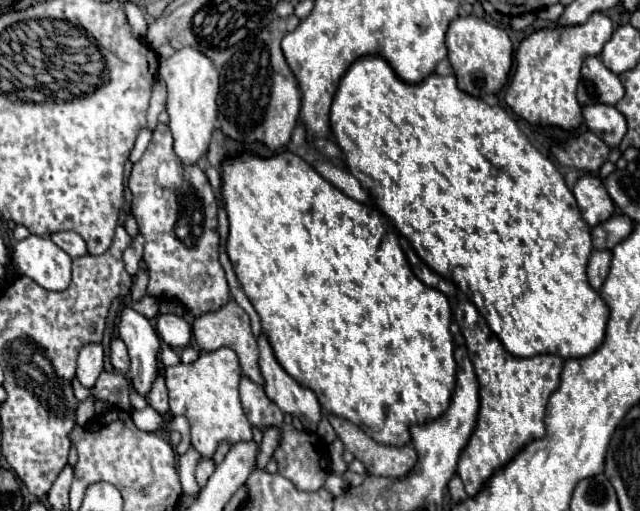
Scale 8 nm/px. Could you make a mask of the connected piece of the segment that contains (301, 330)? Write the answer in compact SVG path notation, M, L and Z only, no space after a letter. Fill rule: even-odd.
M283 151L269 159L243 155L243 157L225 161L221 195L223 195L227 215L229 215L227 255L233 263L233 269L237 273L237 279L239 279L245 295L249 297L249 301L253 303L255 311L261 317L263 331L269 337L271 347L273 347L275 357L279 359L281 367L301 387L311 389L327 413L343 417L351 423L357 421L355 425L381 445L393 445L393 447L409 445L411 425L425 425L429 421L439 419L451 403L451 393L455 387L455 361L453 361L453 337L449 331L451 307L449 307L447 297L441 291L435 291L435 289L423 285L413 275L413 271L399 247L397 231L387 223L387 219L381 211L377 213L373 207L367 207L363 203L349 199L343 191L339 191L331 183L327 183L311 165L307 165L301 157L297 157L289 151Z

